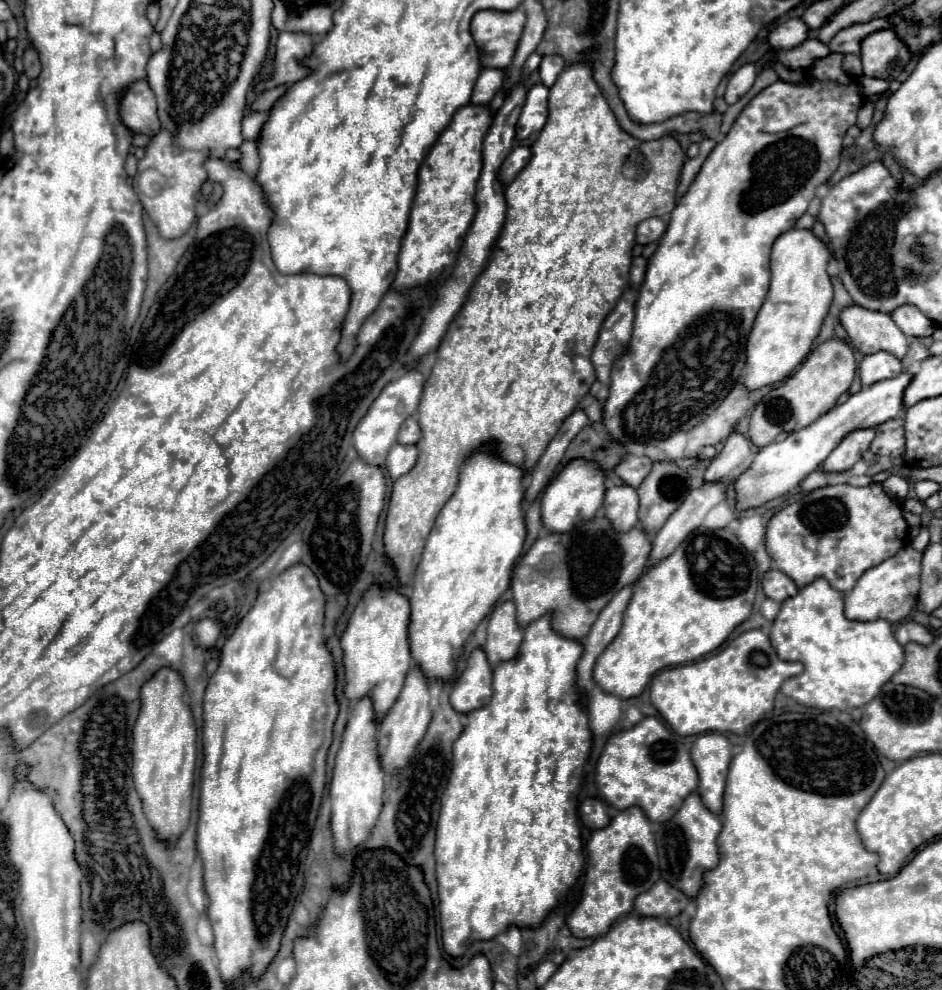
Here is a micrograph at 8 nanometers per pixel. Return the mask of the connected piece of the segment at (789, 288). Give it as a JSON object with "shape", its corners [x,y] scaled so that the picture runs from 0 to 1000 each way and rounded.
{"shape":[[[839,231],[832,237],[828,237],[820,247],[820,284],[817,294],[811,302],[809,312],[803,318],[803,324],[798,328],[794,348],[792,348],[792,379],[786,383],[794,393],[807,393],[811,389],[817,389],[822,385],[830,385],[837,381],[858,359],[864,342],[870,336],[873,324],[879,316],[881,304],[883,304],[883,286],[879,280],[879,266],[883,262],[883,254],[879,245],[868,241],[864,233],[860,231]]]}

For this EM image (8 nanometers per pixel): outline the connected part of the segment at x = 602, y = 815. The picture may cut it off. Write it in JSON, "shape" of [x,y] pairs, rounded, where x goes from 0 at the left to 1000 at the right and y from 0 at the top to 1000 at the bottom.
{"shape":[[[626,805],[616,813],[616,827],[624,837],[637,837],[645,833],[645,823],[643,823],[643,815],[637,807]]]}

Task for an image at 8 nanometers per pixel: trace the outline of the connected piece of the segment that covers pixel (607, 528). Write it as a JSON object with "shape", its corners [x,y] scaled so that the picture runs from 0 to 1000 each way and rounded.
{"shape":[[[639,516],[605,538],[580,538],[571,542],[544,579],[550,629],[556,633],[580,619],[588,619],[586,631],[592,639],[605,645],[620,645],[648,605],[679,585],[690,557],[692,546],[679,530],[658,538]]]}

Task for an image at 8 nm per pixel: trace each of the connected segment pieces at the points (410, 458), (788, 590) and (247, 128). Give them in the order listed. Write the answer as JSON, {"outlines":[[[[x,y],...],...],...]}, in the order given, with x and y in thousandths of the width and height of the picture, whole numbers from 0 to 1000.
{"outlines":[[[[420,447],[416,454],[418,456],[414,456],[412,464],[410,464],[410,476],[414,478],[414,482],[423,484],[425,480],[431,480],[442,470],[444,452],[442,449],[425,449],[425,447]]],[[[817,575],[817,577],[811,581],[811,585],[809,585],[809,595],[811,595],[813,603],[817,603],[817,605],[822,605],[822,607],[826,607],[826,609],[830,609],[830,607],[834,607],[837,603],[841,603],[841,601],[847,599],[845,589],[843,589],[837,581],[832,581],[830,577],[826,577],[826,575]]],[[[287,111],[266,114],[257,121],[257,136],[260,141],[270,140],[275,135],[278,127],[285,121]]]]}

